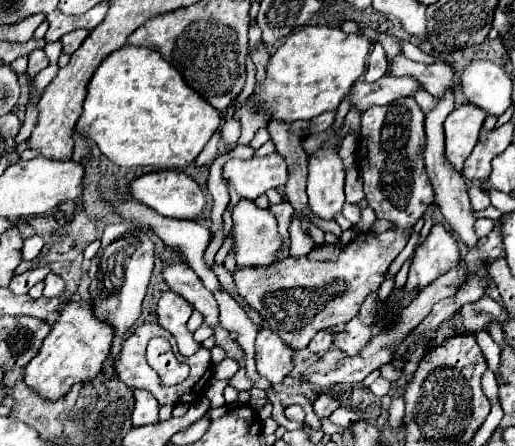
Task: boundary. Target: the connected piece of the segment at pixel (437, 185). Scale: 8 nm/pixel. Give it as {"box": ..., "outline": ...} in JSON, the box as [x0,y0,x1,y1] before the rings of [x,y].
{"box":[424,94,478,248],"outline":[[[446,94],[444,98],[438,100],[438,108],[434,108],[434,112],[428,112],[426,116],[426,150],[424,150],[424,162],[426,162],[426,168],[428,168],[428,174],[430,174],[430,180],[432,180],[432,186],[434,186],[434,200],[444,216],[444,220],[452,226],[452,230],[462,238],[462,242],[468,246],[468,248],[474,248],[478,244],[478,236],[474,232],[474,222],[476,222],[476,216],[474,216],[474,210],[470,206],[470,198],[468,198],[468,186],[462,178],[462,174],[454,172],[454,168],[450,168],[446,156],[444,156],[444,130],[442,130],[442,124],[446,120],[446,116],[454,110],[454,96],[452,94]]]}

